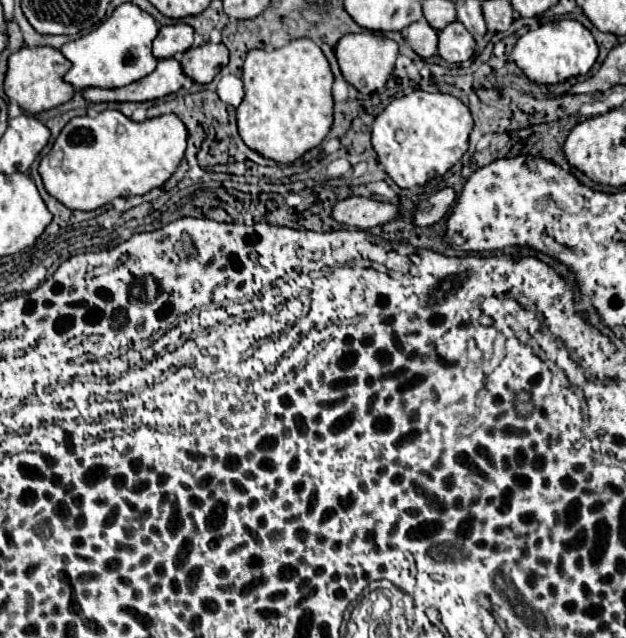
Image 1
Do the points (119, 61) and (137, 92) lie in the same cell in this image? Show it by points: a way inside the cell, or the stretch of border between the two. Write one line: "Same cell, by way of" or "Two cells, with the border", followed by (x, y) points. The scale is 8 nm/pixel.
Two cells, with the border (81, 91), (92, 87), (111, 89), (128, 86), (154, 72), (158, 61)

